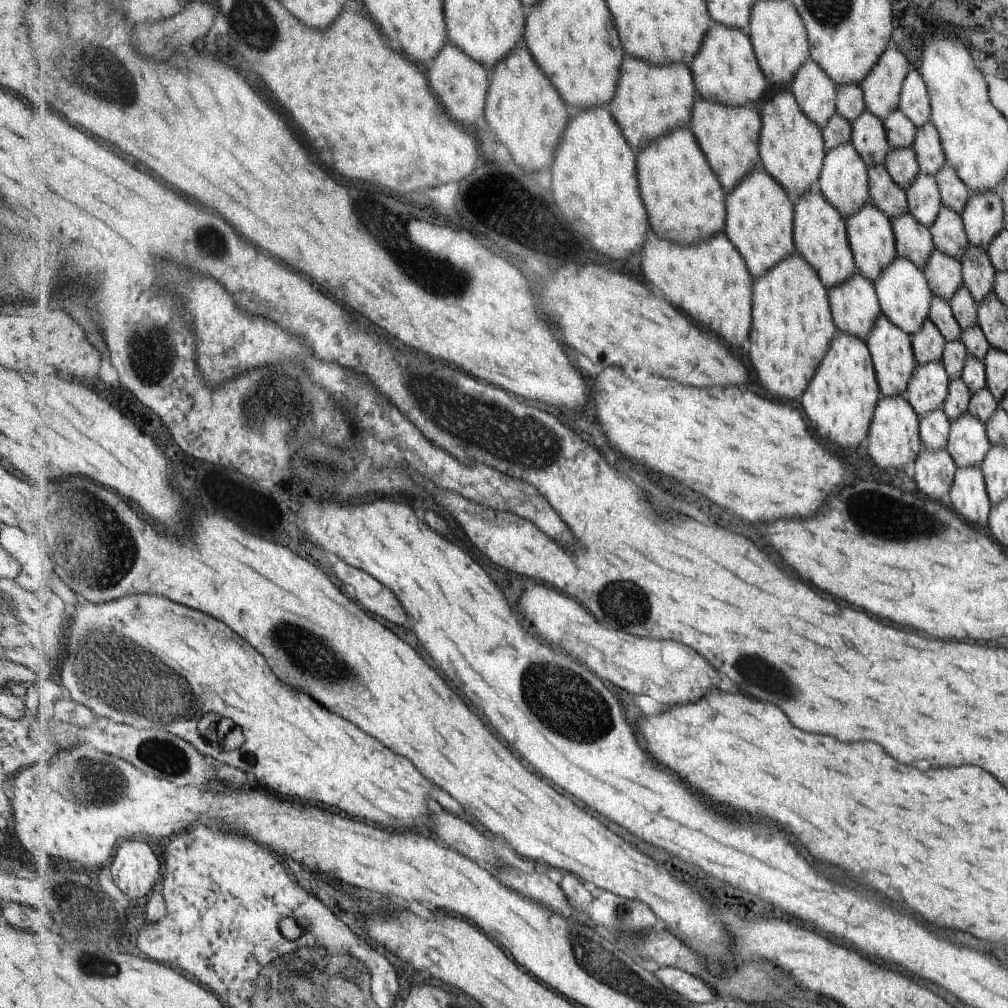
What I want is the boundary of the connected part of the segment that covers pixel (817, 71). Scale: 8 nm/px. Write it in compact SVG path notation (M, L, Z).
M813 57L801 66L791 82L791 87L801 109L821 130L838 113L836 94L839 86Z

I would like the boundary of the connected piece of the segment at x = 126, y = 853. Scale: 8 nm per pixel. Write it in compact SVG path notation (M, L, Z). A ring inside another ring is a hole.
M127 838L118 846L113 859L113 866L110 866L113 882L131 900L143 898L143 896L147 896L155 886L161 883L163 876L159 874L159 868L161 868L159 864L161 862L159 862L157 854L153 852L153 848L147 844L144 838Z

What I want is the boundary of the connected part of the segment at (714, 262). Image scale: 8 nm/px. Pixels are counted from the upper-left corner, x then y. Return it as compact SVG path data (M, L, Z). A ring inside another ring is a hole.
M651 232L647 240L647 254L643 246L643 272L645 280L659 288L665 298L673 302L673 306L681 308L691 318L719 334L729 346L739 348L749 338L753 326L751 306L755 278L751 276L744 256L725 232L715 234L709 242L693 246L681 246L669 240L661 242L661 238Z

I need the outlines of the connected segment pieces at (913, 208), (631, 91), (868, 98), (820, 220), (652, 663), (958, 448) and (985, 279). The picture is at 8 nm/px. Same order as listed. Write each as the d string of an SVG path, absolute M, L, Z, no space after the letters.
M918 172L915 179L904 190L907 196L908 211L917 222L925 227L934 222L940 208L940 197L933 176Z
M625 56L617 91L609 105L628 144L639 151L657 138L680 127L689 127L699 97L694 75L685 63L653 66L648 61Z
M895 48L884 50L880 62L860 85L864 91L866 109L881 120L888 117L899 106L900 89L906 78L905 72L905 58Z
M818 188L809 190L795 201L794 242L799 256L820 275L827 288L846 282L858 272L845 217L825 199Z
M537 584L523 594L521 610L523 616L535 624L535 630L541 638L567 650L597 676L631 694L645 694L661 704L675 706L699 702L709 690L715 690L721 684L721 674L717 668L713 668L713 664L709 664L691 646L681 642L639 638L621 630L605 628L595 620L593 614L587 614L577 600L573 602L571 596L565 596L543 584Z
M965 412L948 427L946 449L956 467L980 467L991 444L975 415Z
M967 245L960 260L962 285L977 304L992 291L996 272L985 249Z

